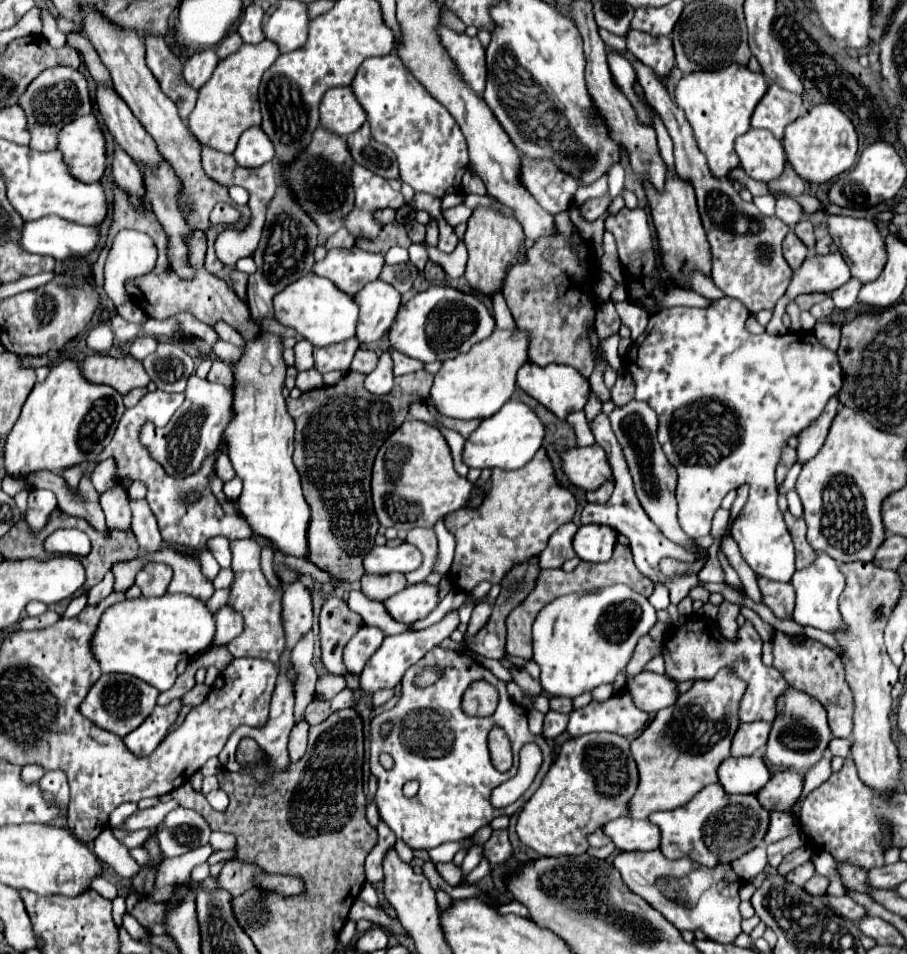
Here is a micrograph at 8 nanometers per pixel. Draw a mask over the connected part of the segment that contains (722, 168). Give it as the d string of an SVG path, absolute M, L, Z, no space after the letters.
M731 64L717 72L691 72L677 84L675 102L685 112L695 132L699 150L705 154L707 164L715 176L725 178L731 168L739 166L739 156L733 148L735 138L749 130L751 114L765 96L767 88L769 84L761 72L751 72L741 64Z

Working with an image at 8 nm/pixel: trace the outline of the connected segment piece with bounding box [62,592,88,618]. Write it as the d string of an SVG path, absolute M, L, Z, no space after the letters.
M84 592L82 595L75 597L76 599L73 599L69 603L68 607L62 615L62 618L72 618L77 616L87 605L87 593L88 592Z

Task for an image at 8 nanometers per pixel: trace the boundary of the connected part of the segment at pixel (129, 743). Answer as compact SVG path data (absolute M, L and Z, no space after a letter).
M173 700L169 706L155 706L155 712L135 732L131 732L131 736L123 738L129 752L133 752L135 756L149 756L167 736L167 730L175 722L179 710L179 700Z

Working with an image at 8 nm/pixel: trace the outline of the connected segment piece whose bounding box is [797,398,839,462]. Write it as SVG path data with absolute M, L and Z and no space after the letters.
M831 398L827 402L827 408L823 410L823 416L819 416L819 420L807 432L803 432L803 436L799 436L797 462L807 462L809 458L815 458L815 454L821 450L821 446L827 438L829 426L831 426L833 418L837 416L837 412L839 412L839 400Z

